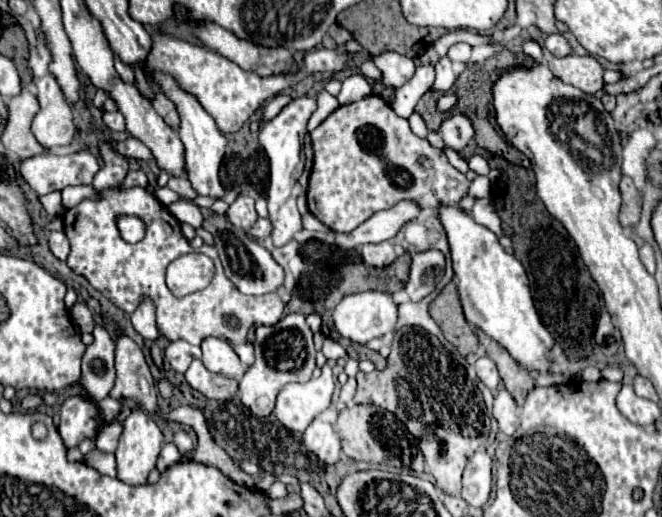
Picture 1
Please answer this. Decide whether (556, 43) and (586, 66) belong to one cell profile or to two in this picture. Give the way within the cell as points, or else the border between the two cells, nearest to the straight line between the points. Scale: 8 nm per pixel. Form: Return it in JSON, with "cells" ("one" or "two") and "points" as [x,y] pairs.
{"cells":"two","points":[[545,50],[550,51],[552,54],[554,54],[554,56],[559,57],[569,56],[571,53],[573,53]]}

